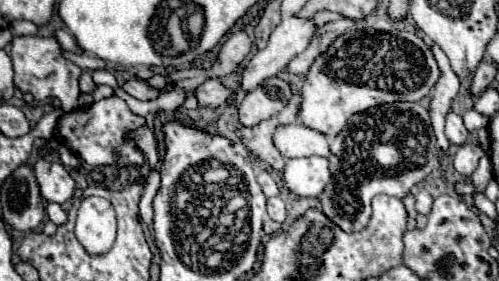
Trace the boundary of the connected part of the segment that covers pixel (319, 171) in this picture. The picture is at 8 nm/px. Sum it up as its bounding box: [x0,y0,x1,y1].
[283,156,329,196]

